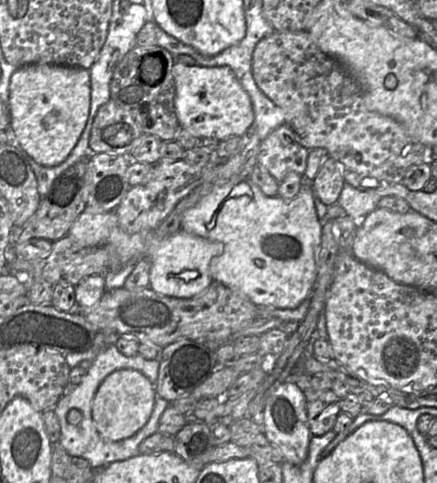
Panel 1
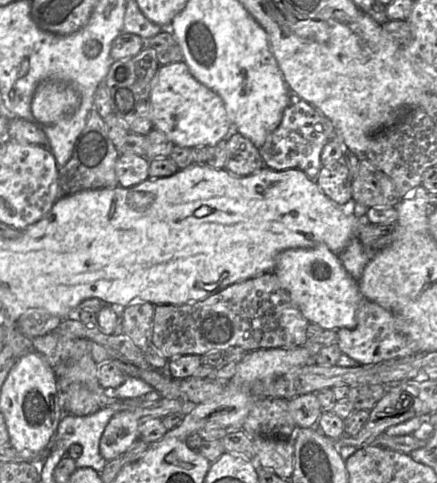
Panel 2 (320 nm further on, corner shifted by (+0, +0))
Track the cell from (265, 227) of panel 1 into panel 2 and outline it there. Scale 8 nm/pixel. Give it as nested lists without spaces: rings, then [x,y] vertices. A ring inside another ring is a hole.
[[[325,244],[280,252],[273,273],[309,322],[328,330],[356,326],[356,311],[363,298],[358,281],[345,270],[339,254],[332,252]]]

